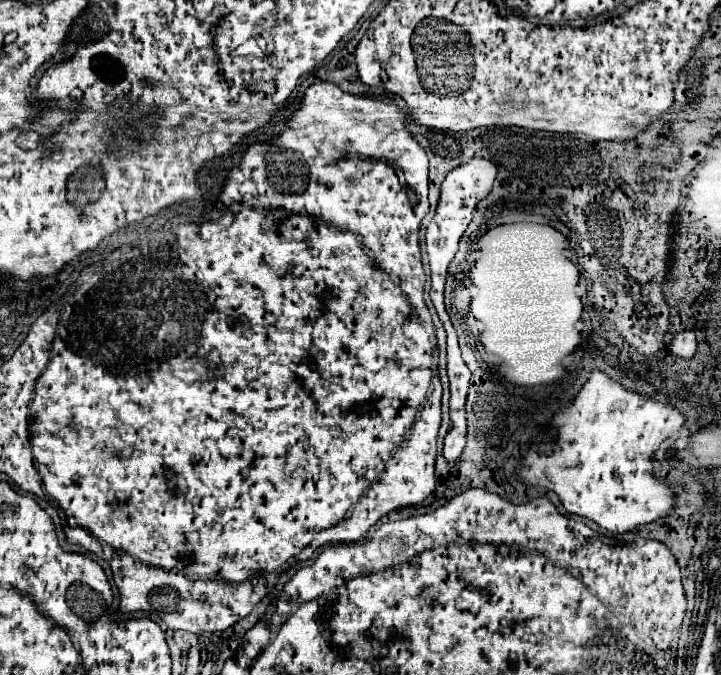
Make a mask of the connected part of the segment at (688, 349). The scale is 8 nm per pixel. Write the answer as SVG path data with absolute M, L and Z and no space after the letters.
M693 330L679 332L671 342L671 352L681 356L681 358L693 358L695 350L697 350L697 342L695 342L695 332Z

